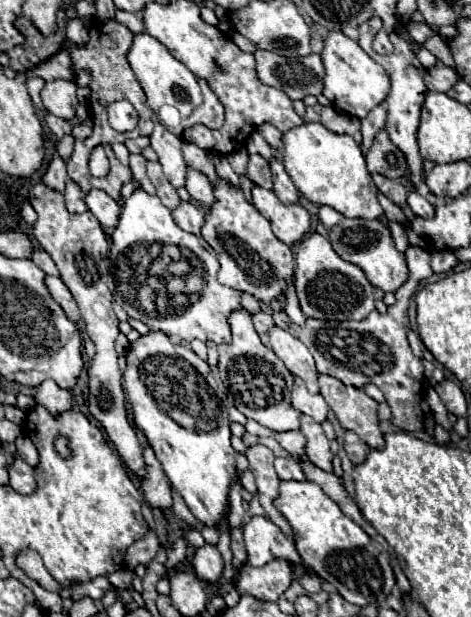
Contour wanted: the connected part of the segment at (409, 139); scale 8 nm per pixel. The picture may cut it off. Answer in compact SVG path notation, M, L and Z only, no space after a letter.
M371 18L369 22L365 22L365 24L361 24L357 28L359 30L359 46L375 62L379 62L385 68L385 72L389 74L389 78L391 78L391 90L389 90L389 96L385 98L385 104L387 104L387 124L385 124L385 130L387 130L389 138L393 140L393 144L405 154L413 184L419 184L423 180L423 158L421 158L419 146L417 146L417 126L419 126L419 116L421 116L421 104L423 104L423 100L427 96L427 86L423 82L425 68L419 64L417 56L413 54L413 50L409 48L409 44L405 40L401 40L395 32L391 34L391 42L395 46L393 54L389 54L389 56L377 54L371 48L371 42L375 38L375 28L379 28L379 18Z

